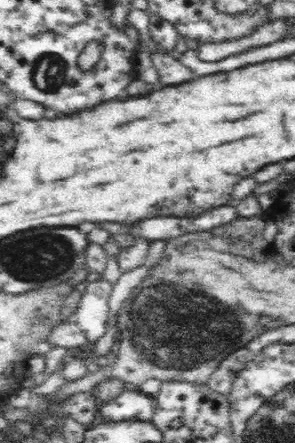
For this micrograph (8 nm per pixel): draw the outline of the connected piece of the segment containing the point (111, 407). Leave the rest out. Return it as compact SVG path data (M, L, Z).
M125 389L113 398L104 398L97 407L98 421L119 423L119 421L150 421L154 407L154 397L141 391Z

